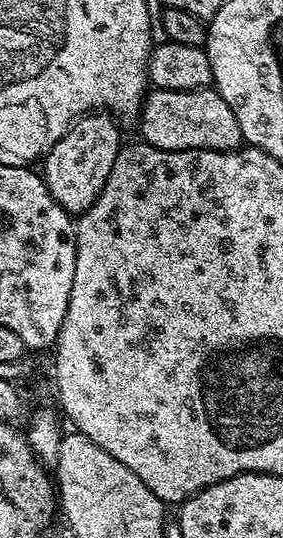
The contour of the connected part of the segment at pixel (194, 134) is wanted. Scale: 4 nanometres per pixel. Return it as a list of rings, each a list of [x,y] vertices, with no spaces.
[[[214,89],[195,91],[152,90],[144,98],[143,106],[137,116],[142,142],[166,151],[233,151],[244,146],[241,125],[237,125],[237,117],[233,117],[233,109],[225,105],[225,101]]]

